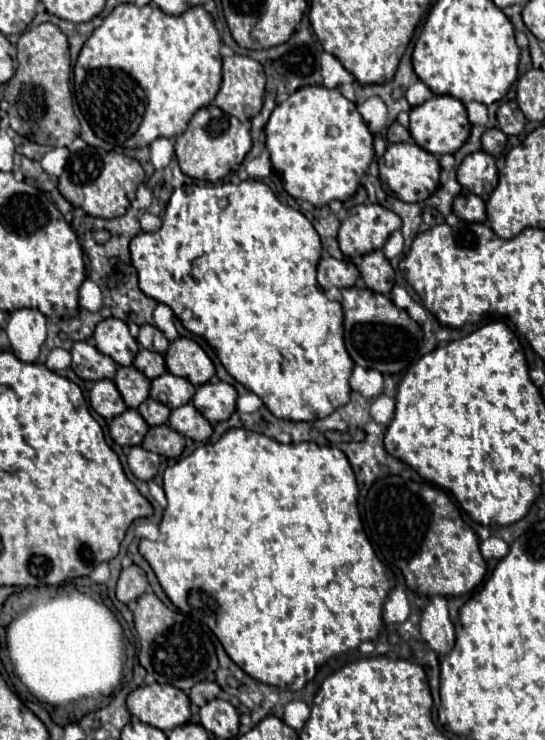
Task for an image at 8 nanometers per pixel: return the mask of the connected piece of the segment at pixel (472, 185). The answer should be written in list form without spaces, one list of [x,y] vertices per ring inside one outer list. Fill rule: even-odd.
[[[484,150],[468,154],[458,168],[458,182],[478,196],[484,194],[484,184],[496,186],[498,170],[496,170],[494,156],[490,156]]]

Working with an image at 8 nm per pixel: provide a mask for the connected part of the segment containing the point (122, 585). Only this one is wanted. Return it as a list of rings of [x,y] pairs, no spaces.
[[[132,564],[130,568],[124,568],[120,578],[118,578],[118,586],[116,586],[116,598],[124,604],[136,600],[140,594],[144,594],[148,588],[148,578],[146,572]]]

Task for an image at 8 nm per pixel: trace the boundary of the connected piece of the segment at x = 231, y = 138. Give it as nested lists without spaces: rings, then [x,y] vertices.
[[[214,104],[200,108],[190,120],[186,132],[176,138],[176,156],[182,172],[190,178],[208,182],[218,182],[224,176],[228,176],[230,170],[238,168],[246,158],[246,154],[250,152],[250,148],[252,140],[248,128],[236,116],[222,112]]]

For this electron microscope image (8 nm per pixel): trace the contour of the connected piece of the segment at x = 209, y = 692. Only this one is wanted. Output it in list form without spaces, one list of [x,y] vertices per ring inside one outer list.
[[[198,682],[190,690],[190,702],[196,706],[204,706],[206,702],[214,700],[220,694],[220,686],[216,682]]]

